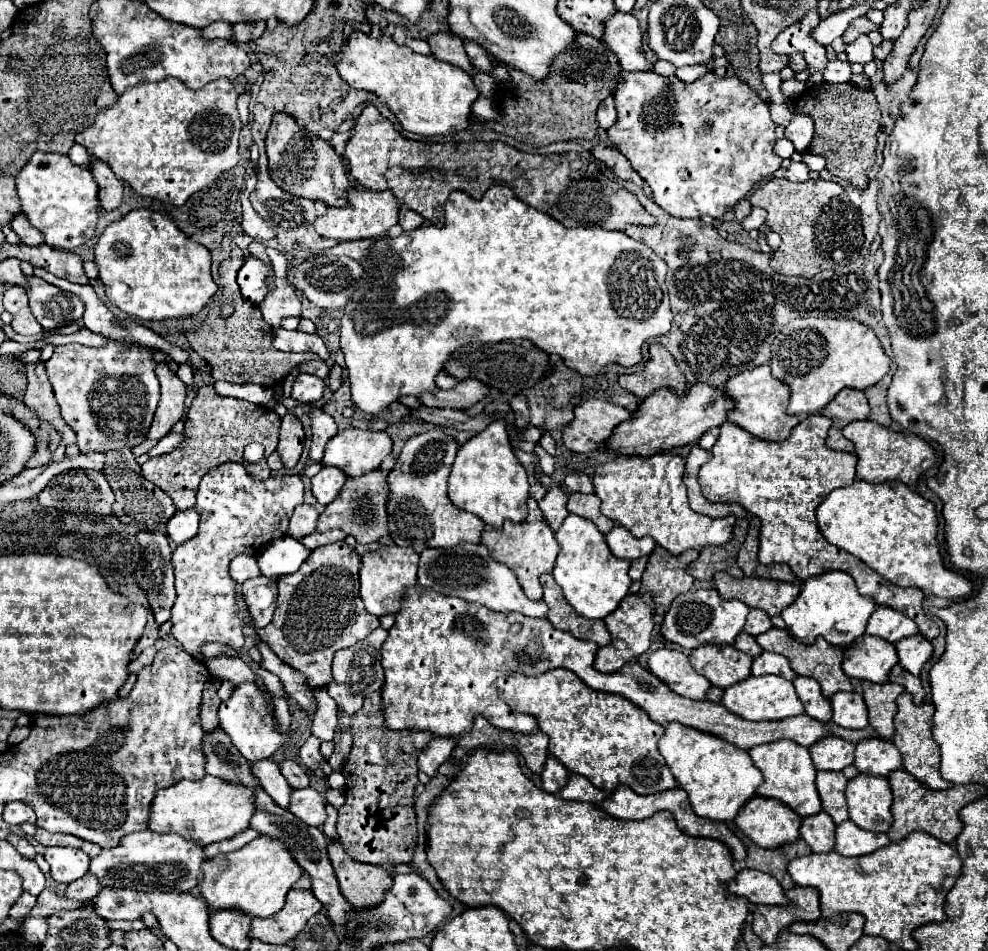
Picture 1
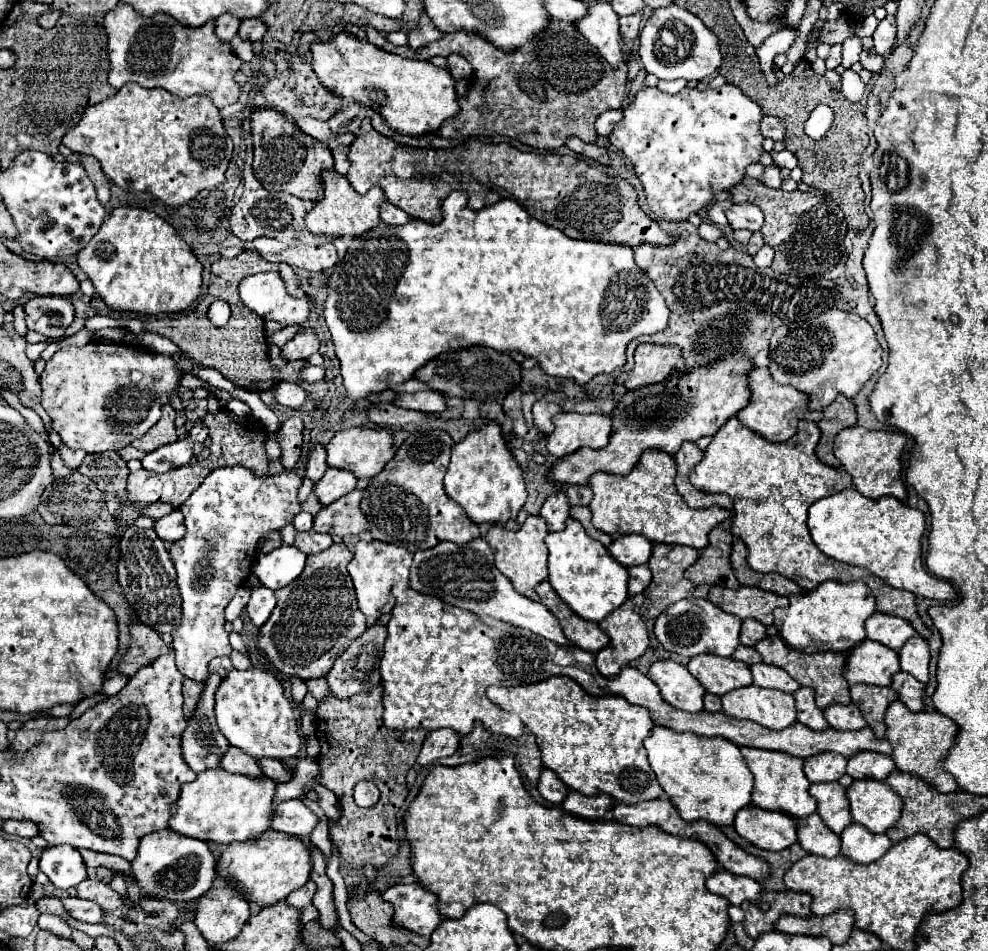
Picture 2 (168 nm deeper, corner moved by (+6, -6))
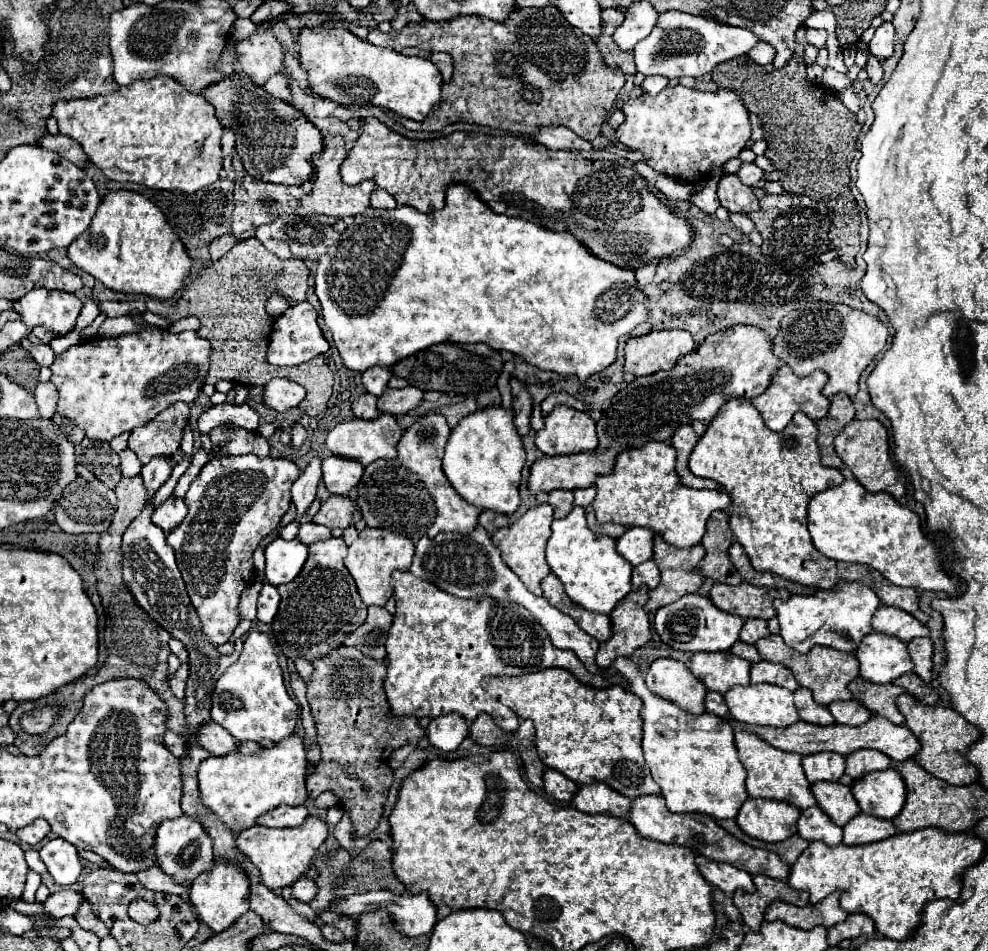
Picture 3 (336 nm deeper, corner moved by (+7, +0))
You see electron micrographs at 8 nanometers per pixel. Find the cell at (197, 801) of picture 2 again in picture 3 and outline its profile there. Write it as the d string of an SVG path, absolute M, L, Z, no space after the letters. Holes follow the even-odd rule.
M298 734L254 754L232 752L226 756L212 756L200 764L200 798L232 832L242 832L280 804L300 806L306 802L306 766L306 748Z

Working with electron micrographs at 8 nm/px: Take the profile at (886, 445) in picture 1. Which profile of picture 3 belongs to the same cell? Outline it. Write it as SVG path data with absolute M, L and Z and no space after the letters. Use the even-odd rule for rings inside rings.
M852 420L834 440L836 454L842 458L844 466L854 474L854 478L868 492L888 492L900 504L906 504L906 478L890 458L888 432L878 420Z

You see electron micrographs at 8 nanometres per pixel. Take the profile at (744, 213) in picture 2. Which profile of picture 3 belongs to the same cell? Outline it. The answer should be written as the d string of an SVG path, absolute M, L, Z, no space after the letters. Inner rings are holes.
M724 174L722 180L718 182L718 198L720 204L728 212L738 212L738 214L748 214L760 208L758 198L754 196L750 186L744 186L736 174Z

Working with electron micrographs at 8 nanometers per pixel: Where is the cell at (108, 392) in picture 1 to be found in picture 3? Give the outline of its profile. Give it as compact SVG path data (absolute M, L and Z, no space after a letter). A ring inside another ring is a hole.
M134 316L134 322L140 328L138 332L116 338L92 338L56 356L54 364L50 366L52 382L60 392L56 412L66 416L68 422L84 428L90 440L112 440L122 432L130 432L136 426L148 424L156 414L178 400L194 402L200 394L200 388L204 386L204 374L208 372L212 354L212 346L206 338L200 338L196 332L174 334L170 330L150 326L142 320L142 316Z

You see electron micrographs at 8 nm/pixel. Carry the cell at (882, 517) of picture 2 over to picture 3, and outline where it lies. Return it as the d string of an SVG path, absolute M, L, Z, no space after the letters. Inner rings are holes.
M844 480L840 486L818 492L808 504L808 530L818 552L826 558L868 564L896 586L912 586L934 592L958 592L958 578L952 580L942 568L942 552L922 532L920 518L898 504L890 494L872 494L860 482Z

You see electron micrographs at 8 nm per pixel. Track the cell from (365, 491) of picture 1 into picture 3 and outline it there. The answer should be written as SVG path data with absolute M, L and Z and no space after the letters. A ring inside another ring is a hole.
M330 496L328 500L322 502L320 510L314 514L312 522L326 526L326 528L348 528L352 524L352 506L346 496Z

